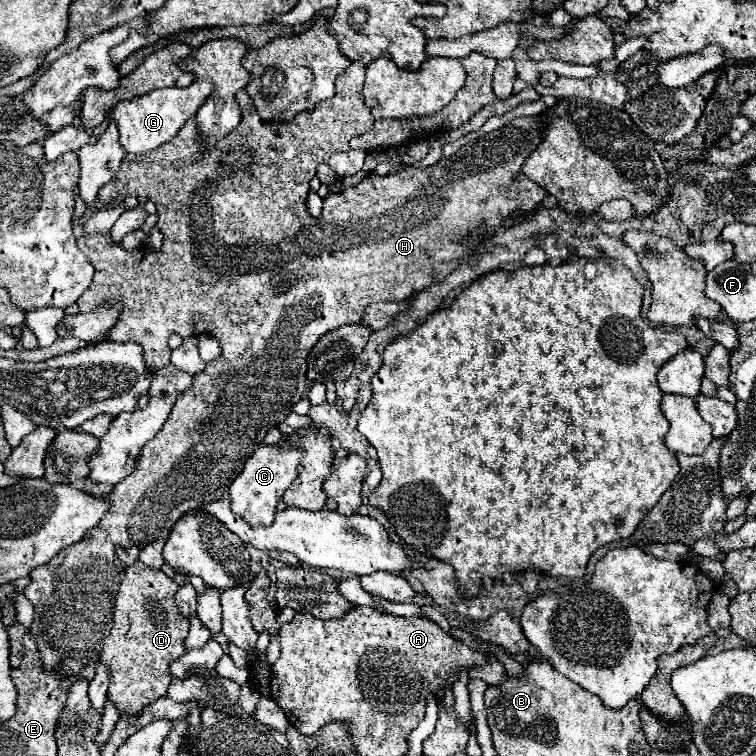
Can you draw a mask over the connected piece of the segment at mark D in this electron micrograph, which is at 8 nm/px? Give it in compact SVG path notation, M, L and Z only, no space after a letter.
M140 561L126 567L116 597L114 625L100 655L100 661L110 669L108 697L116 703L120 713L140 713L140 709L156 697L164 697L172 679L170 663L186 653L184 639L190 623L174 601L176 589L178 583L162 569L152 569Z

